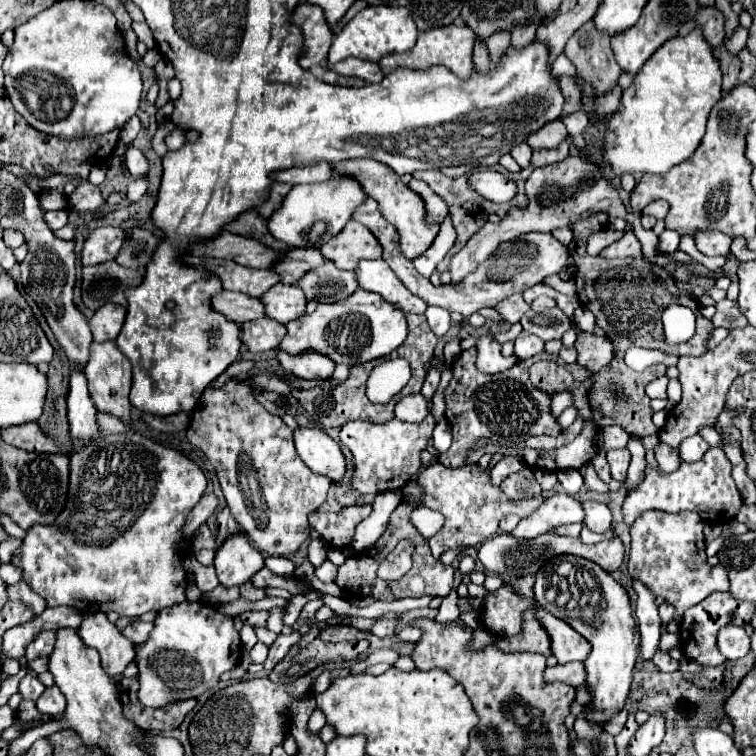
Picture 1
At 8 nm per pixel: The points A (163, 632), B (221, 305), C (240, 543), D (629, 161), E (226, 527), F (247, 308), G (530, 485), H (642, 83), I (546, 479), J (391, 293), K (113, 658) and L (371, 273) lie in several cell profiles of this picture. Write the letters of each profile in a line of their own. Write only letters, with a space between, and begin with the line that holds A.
A
B F
C
D H
E
G
I
J L
K

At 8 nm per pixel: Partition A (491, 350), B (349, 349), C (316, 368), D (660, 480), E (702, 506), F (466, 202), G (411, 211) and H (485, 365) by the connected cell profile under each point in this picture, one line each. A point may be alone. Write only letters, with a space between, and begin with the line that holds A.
A H
B
C
D E
F
G

